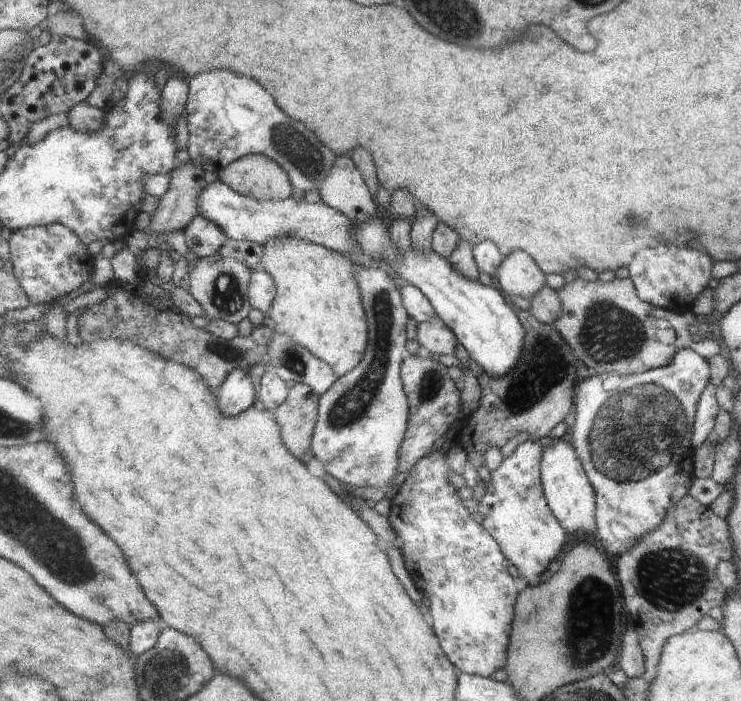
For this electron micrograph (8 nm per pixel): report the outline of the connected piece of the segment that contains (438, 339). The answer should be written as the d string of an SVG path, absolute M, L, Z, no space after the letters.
M439 316L418 324L417 341L434 355L440 355L452 360L457 340L448 324Z

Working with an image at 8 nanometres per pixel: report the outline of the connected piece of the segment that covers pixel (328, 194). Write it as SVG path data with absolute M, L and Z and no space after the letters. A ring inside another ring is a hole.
M338 156L333 172L325 177L320 190L320 200L345 213L355 223L369 222L377 214L377 205L363 174L353 159Z

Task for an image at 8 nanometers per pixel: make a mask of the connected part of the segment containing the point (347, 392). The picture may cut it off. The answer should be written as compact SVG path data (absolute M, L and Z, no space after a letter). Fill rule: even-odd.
M356 265L364 307L368 316L369 344L364 359L355 370L348 372L325 393L320 395L319 418L314 432L313 454L323 464L326 472L339 482L353 486L371 486L384 491L397 476L397 463L410 422L410 402L404 389L402 364L411 356L407 350L408 309L402 291L397 290L391 276L377 267Z

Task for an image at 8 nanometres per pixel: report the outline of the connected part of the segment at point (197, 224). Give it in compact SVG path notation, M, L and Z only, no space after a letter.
M198 215L186 228L187 244L198 259L216 256L228 242L228 234L216 222Z

